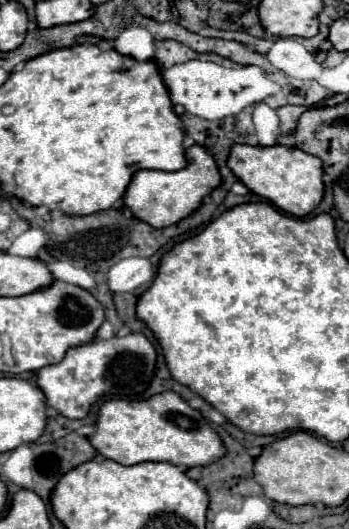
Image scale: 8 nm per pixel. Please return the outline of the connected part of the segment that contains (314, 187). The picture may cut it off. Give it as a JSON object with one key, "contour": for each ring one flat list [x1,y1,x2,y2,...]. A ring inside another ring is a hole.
{"contour":[[237,144,229,156,231,170,235,176,257,196,273,202,283,212,303,218,311,214,323,200,323,162,317,156,311,156,299,148,291,146,245,146]]}

